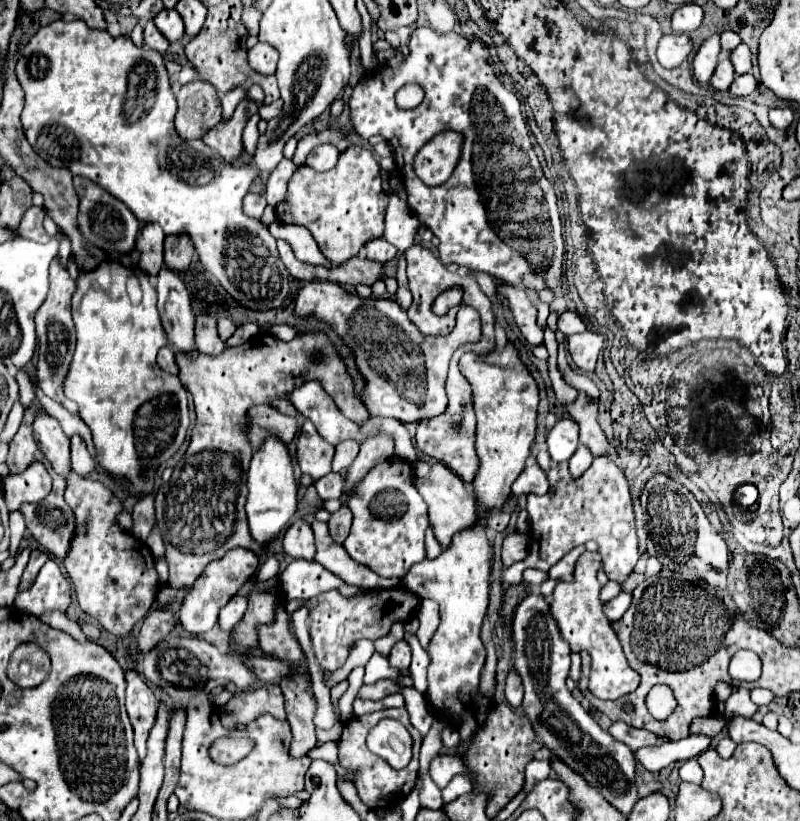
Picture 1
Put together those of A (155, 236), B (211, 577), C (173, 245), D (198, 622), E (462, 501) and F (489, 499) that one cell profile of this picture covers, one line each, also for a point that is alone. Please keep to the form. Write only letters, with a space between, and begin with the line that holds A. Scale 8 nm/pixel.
A
B D
C
E
F

